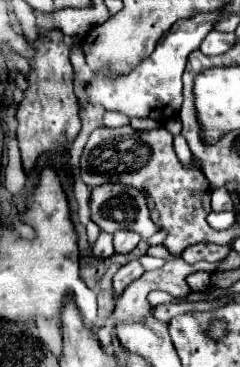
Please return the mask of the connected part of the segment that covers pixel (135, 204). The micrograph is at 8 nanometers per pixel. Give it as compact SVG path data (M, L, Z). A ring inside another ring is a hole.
M104 183L104 185L94 187L90 209L92 209L92 215L90 215L92 221L106 233L116 233L120 229L128 229L128 231L140 233L142 239L150 239L158 231L158 225L150 217L144 193L140 193L140 189L130 189L130 185Z

